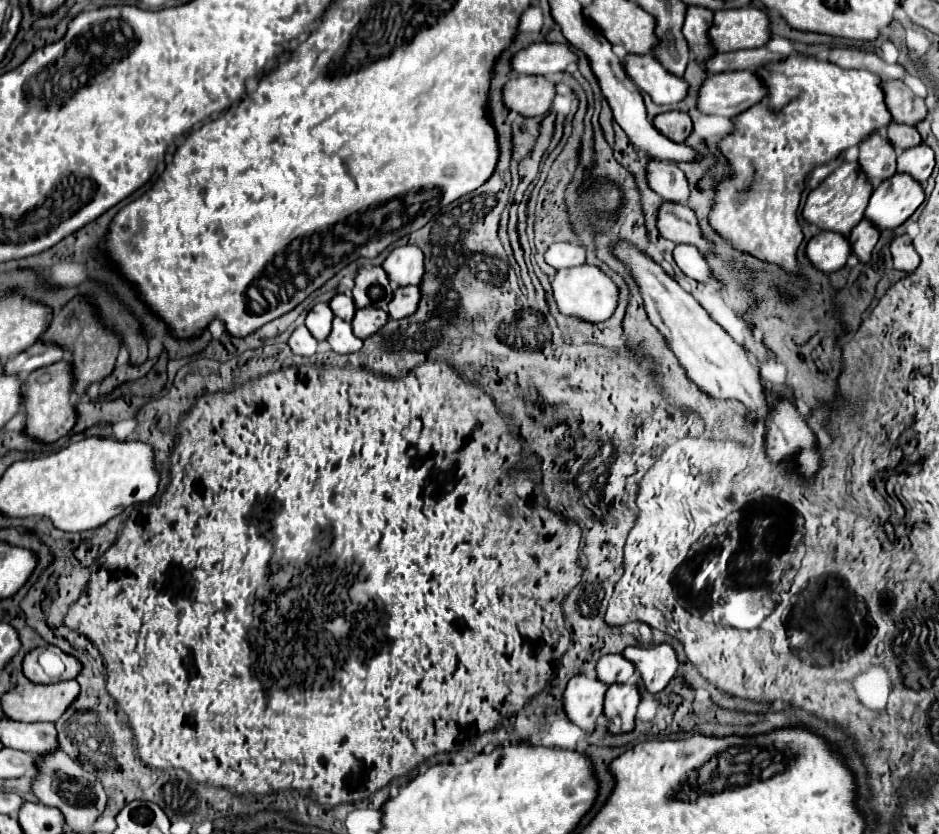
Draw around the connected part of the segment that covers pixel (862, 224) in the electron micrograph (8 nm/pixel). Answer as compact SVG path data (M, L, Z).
M866 218L860 220L852 228L848 240L852 244L852 250L862 258L862 262L868 262L870 260L872 250L874 250L876 242L878 242L878 236L880 236L880 230L870 220L866 220Z

